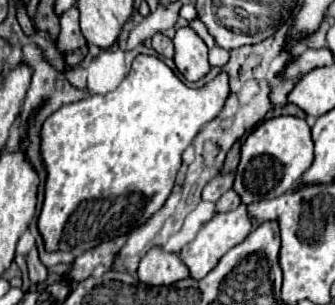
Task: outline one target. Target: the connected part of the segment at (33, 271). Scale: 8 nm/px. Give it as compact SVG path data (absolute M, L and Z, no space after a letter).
M36 247L28 253L28 271L30 271L30 281L32 281L34 285L42 285L42 283L46 283L46 279L48 279L48 271L46 271L46 267L40 263Z

